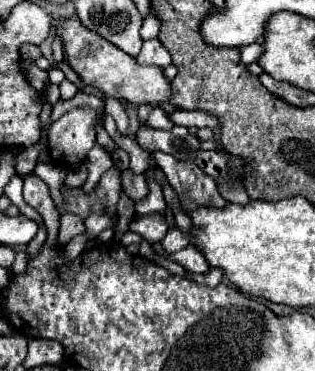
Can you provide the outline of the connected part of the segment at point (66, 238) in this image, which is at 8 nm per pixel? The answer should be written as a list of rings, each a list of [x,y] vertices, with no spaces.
[[[61,213],[61,229],[59,229],[59,245],[65,247],[75,235],[85,233],[85,223],[81,217],[73,215],[73,213]]]

